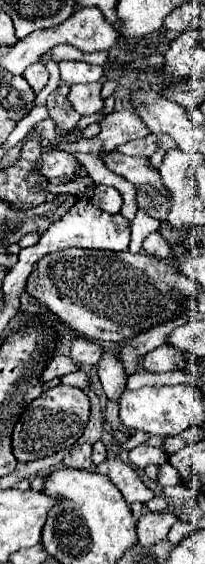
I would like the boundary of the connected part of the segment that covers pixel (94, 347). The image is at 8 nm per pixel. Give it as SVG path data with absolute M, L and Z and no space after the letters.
M77 336L71 346L71 360L75 364L97 364L103 354L103 346L99 342Z

